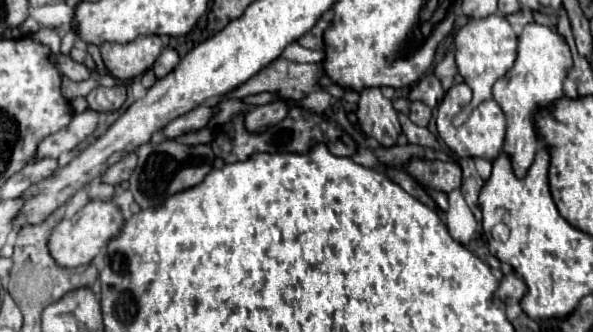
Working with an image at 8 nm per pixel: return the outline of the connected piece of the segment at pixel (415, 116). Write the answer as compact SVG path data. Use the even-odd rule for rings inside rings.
M414 101L414 103L410 103L410 115L408 117L410 117L412 123L416 123L420 127L426 127L428 121L430 121L430 117L432 117L432 109L426 107L420 101Z

